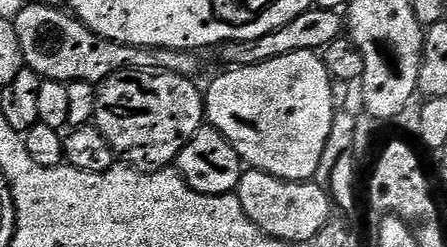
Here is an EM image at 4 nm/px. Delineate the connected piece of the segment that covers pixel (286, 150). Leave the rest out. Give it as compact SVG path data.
M317 51L293 52L292 54L284 54L280 58L272 58L268 62L234 66L226 71L230 72L216 77L211 82L210 89L207 87L204 92L204 116L208 121L209 127L215 128L220 134L224 134L224 138L228 138L228 142L237 150L240 159L249 167L259 168L261 172L267 172L281 180L314 180L317 177L318 167L322 164L322 155L325 154L326 148L329 149L331 147L329 135L332 131L333 118L336 111L332 98L333 80L330 79L321 55Z

